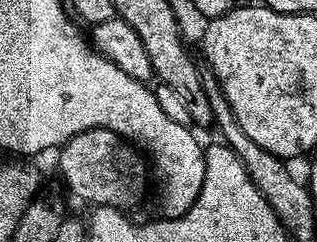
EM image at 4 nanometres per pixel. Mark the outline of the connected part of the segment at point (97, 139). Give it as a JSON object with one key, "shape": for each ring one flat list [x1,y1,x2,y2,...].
{"shape":[[84,130,63,144,57,156,63,182,70,187,72,195,87,200,90,206,130,210,133,204,141,202,146,192,147,161,112,130]]}

